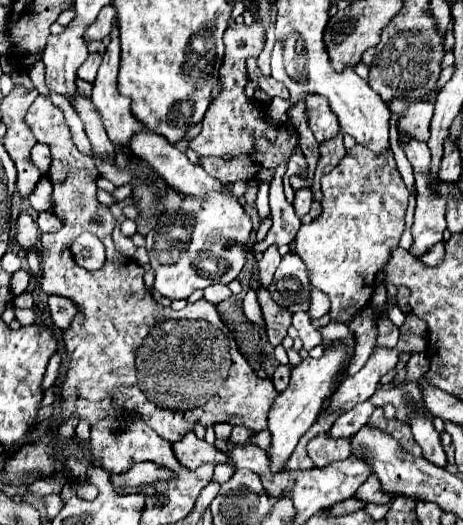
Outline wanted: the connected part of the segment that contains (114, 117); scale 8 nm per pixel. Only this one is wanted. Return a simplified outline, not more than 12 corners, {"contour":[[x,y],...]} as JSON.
{"contour":[[119,26],[93,82],[91,100],[113,144],[145,130],[117,92]]}

